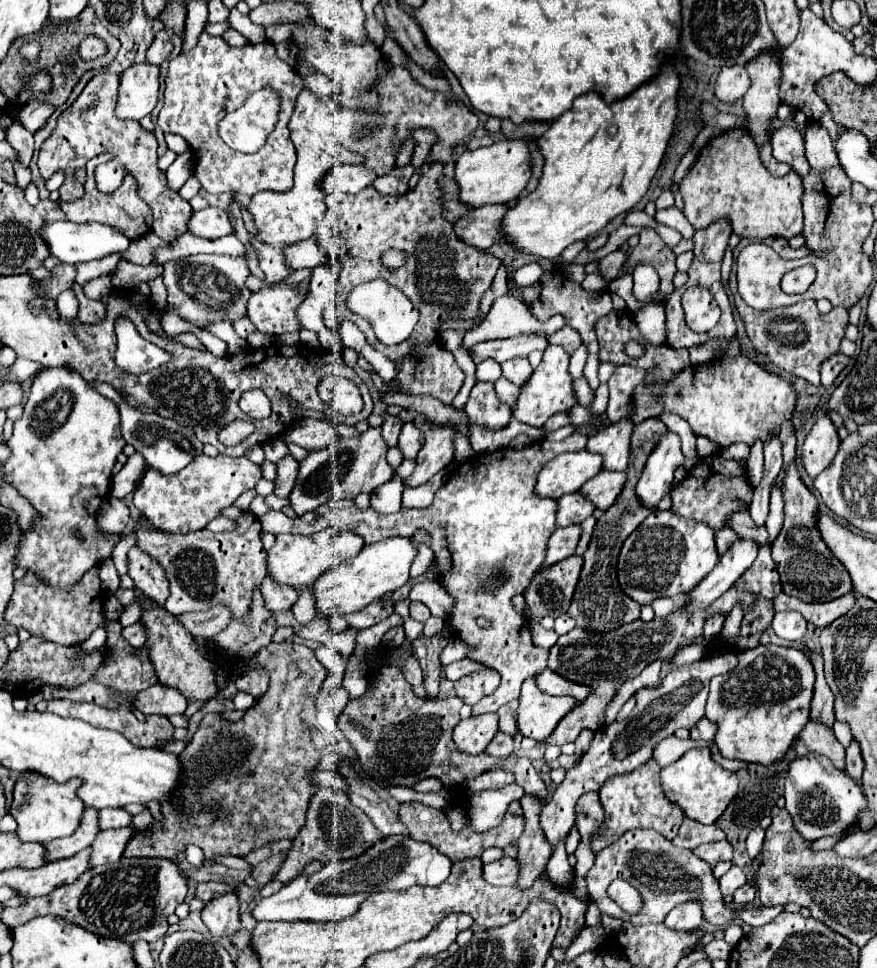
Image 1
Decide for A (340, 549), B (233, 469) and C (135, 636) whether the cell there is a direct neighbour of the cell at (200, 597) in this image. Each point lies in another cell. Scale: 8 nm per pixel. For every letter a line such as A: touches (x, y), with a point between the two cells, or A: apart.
A: touches (265, 562)
B: touches (187, 532)
C: apart

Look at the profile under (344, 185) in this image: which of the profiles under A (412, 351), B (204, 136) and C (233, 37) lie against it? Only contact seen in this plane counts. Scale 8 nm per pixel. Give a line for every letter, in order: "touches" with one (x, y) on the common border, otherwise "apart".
A: touches (359, 192)
B: apart
C: apart

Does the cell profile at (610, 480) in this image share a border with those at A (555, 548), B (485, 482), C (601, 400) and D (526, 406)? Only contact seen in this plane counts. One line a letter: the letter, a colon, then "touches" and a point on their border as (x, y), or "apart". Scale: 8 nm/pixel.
A: apart
B: apart
C: apart
D: apart

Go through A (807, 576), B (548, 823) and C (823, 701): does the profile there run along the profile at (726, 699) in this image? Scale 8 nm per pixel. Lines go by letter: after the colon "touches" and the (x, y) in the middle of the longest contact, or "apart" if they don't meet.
A: apart
B: touches (714, 677)
C: touches (812, 684)

